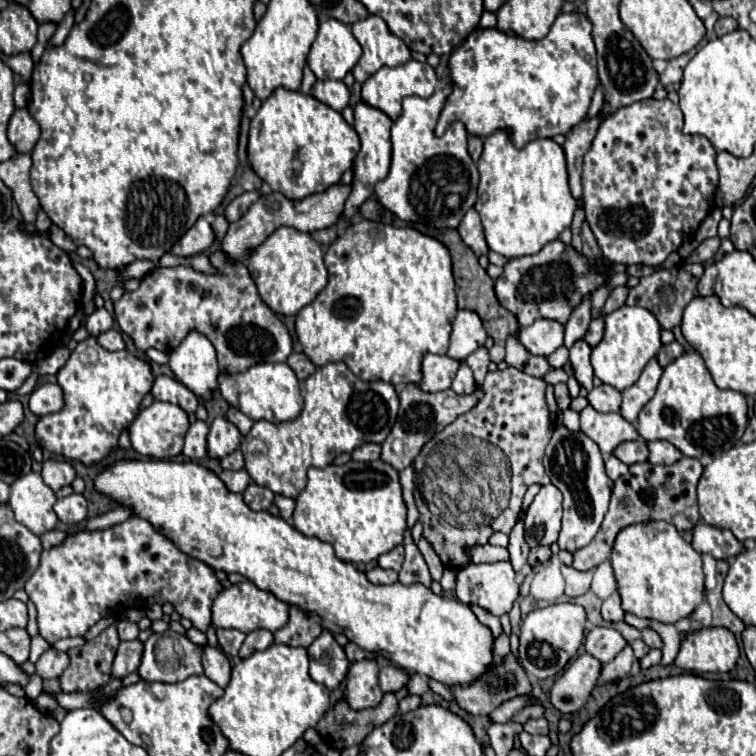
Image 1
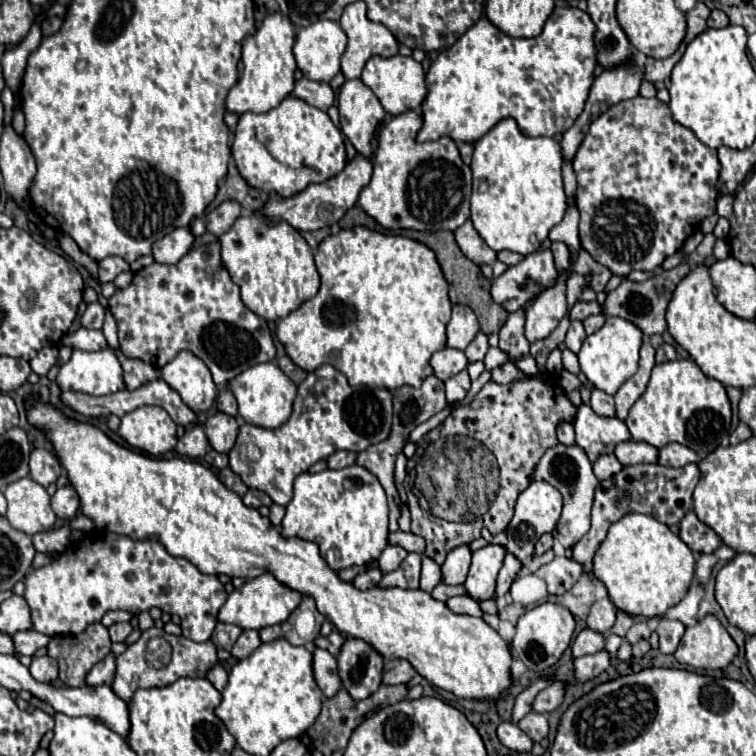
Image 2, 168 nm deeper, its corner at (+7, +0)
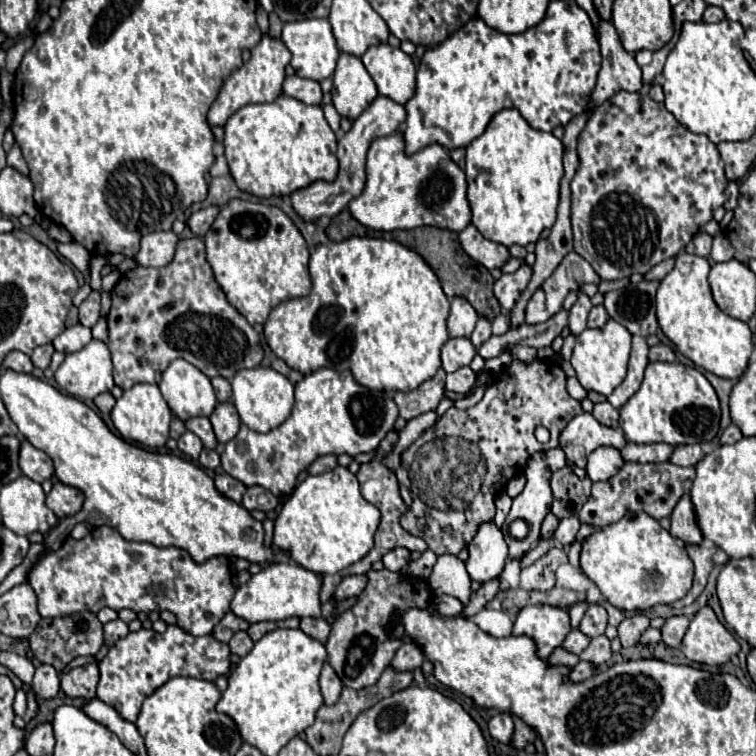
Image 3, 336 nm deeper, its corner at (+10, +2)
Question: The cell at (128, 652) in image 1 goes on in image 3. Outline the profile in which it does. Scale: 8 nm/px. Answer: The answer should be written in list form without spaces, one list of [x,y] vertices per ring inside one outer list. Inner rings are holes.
[[[86,663],[84,667],[76,667],[60,677],[62,691],[70,699],[90,701],[96,697],[96,685],[100,679],[100,671],[96,663]]]

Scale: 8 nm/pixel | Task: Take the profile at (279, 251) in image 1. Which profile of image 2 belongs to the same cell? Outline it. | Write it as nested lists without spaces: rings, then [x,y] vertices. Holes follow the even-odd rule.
[[[239,217],[235,225],[219,237],[219,243],[223,263],[233,281],[241,287],[243,303],[259,317],[277,321],[317,295],[319,273],[315,269],[313,251],[289,223],[269,225],[263,217]]]

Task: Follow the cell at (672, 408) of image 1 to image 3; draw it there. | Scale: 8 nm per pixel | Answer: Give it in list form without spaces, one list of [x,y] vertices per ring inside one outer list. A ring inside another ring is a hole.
[[[648,363],[640,389],[620,407],[620,429],[632,443],[708,443],[718,437],[718,423],[720,403],[714,387],[696,367],[688,367],[682,363]]]

